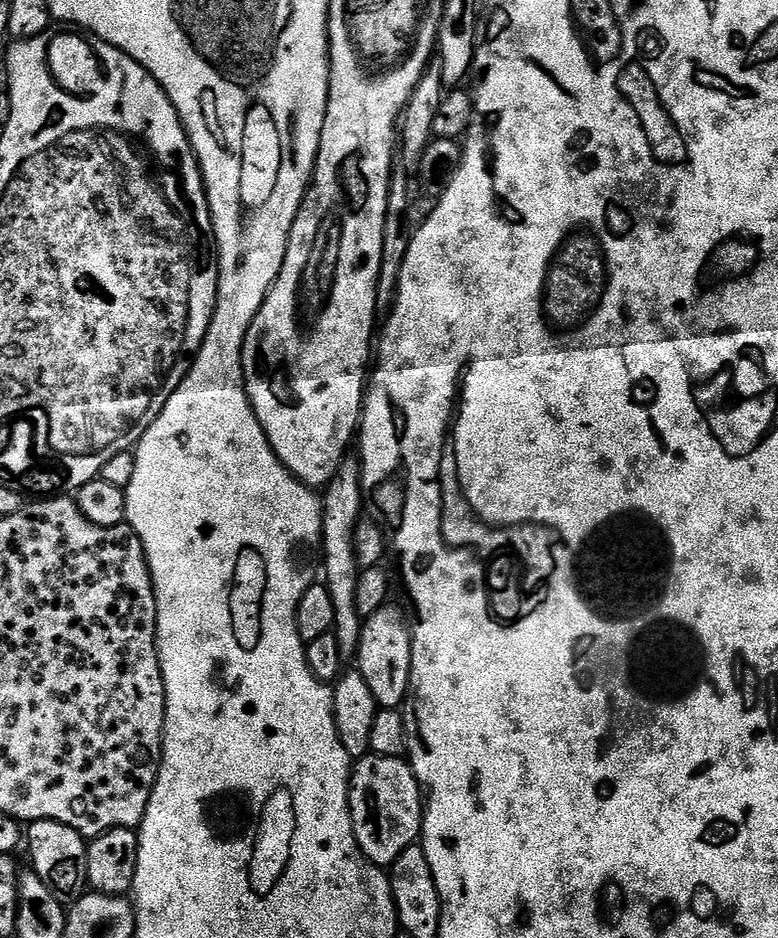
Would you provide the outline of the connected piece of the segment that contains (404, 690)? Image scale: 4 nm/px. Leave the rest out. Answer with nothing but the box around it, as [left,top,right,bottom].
[354,607,412,709]

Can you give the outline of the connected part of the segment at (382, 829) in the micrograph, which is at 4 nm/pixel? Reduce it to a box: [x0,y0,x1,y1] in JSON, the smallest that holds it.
[348,754,422,866]

